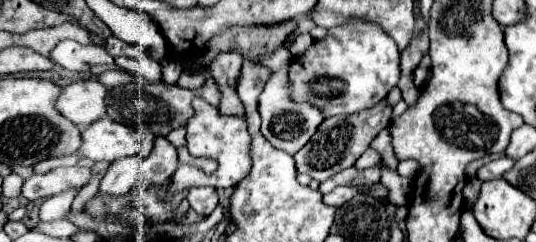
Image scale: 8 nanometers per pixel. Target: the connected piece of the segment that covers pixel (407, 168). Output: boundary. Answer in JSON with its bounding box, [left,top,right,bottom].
[397,158,419,178]

